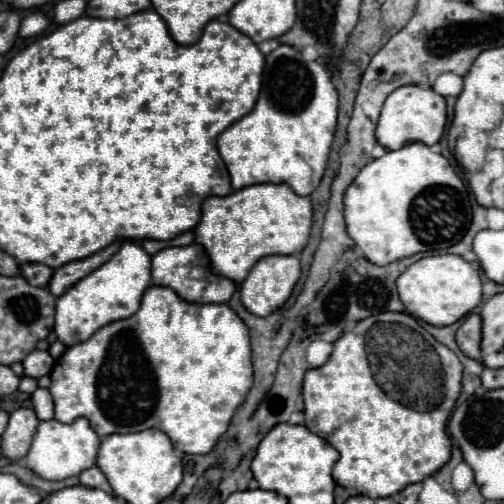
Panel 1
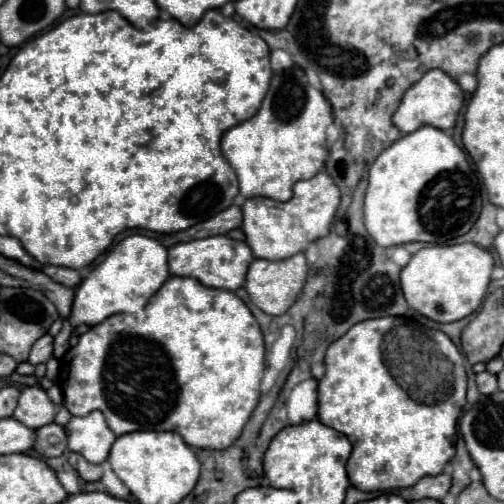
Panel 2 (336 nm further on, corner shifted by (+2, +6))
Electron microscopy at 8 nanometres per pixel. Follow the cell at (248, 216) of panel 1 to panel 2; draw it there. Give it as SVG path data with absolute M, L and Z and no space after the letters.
M322 170L312 180L300 180L294 184L294 196L286 202L272 198L246 198L240 206L242 210L242 232L246 234L246 244L252 250L254 258L264 260L284 260L298 252L304 252L306 246L330 232L332 218L340 204L340 190L332 178Z

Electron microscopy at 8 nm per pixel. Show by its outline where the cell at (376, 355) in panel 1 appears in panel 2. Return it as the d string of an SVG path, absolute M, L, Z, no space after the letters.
M384 316L384 318L372 318L364 320L360 324L354 324L342 338L334 340L326 350L326 374L318 382L318 420L336 432L348 436L352 442L352 454L346 464L348 478L352 486L364 490L364 492L390 492L390 490L402 490L416 484L422 476L436 476L442 474L446 462L454 456L454 436L456 436L456 422L458 416L466 404L466 368L460 350L452 344L452 340L440 332L440 330L428 330L428 328L414 328L408 318L398 316Z

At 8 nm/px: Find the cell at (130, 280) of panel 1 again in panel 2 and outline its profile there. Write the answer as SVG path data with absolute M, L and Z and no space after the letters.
M128 236L124 238L108 256L102 264L98 264L86 278L84 282L76 288L76 296L72 302L72 312L70 320L74 324L86 324L86 326L96 326L104 322L112 314L136 314L144 310L146 302L150 296L166 282L168 274L168 258L166 258L166 248L156 240L148 236Z

